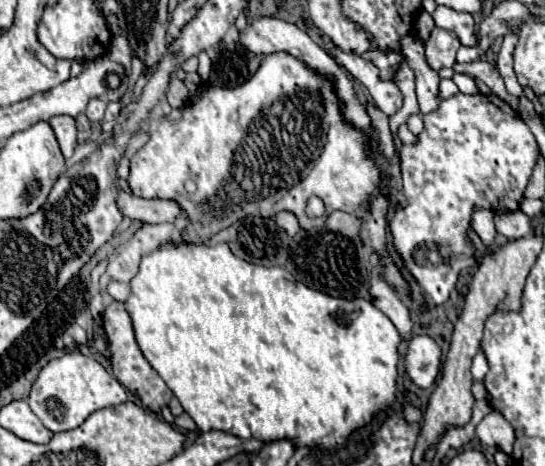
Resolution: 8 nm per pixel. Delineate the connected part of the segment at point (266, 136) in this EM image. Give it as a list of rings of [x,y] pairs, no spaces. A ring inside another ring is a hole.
[[[270,53],[260,63],[258,71],[238,87],[200,85],[198,97],[186,103],[180,119],[170,121],[164,115],[152,117],[148,125],[148,141],[130,163],[128,185],[138,197],[174,199],[182,205],[190,225],[180,241],[202,241],[236,223],[240,217],[274,217],[278,211],[292,211],[302,229],[308,231],[324,225],[326,217],[336,209],[356,213],[378,191],[384,165],[396,155],[388,115],[372,103],[366,103],[366,113],[370,115],[374,135],[368,135],[346,121],[334,89],[334,79],[328,79],[328,75],[312,69],[292,53]],[[372,145],[376,145],[376,151],[370,149]],[[312,195],[318,195],[326,205],[326,213],[316,219],[310,219],[304,213],[306,201]]]

